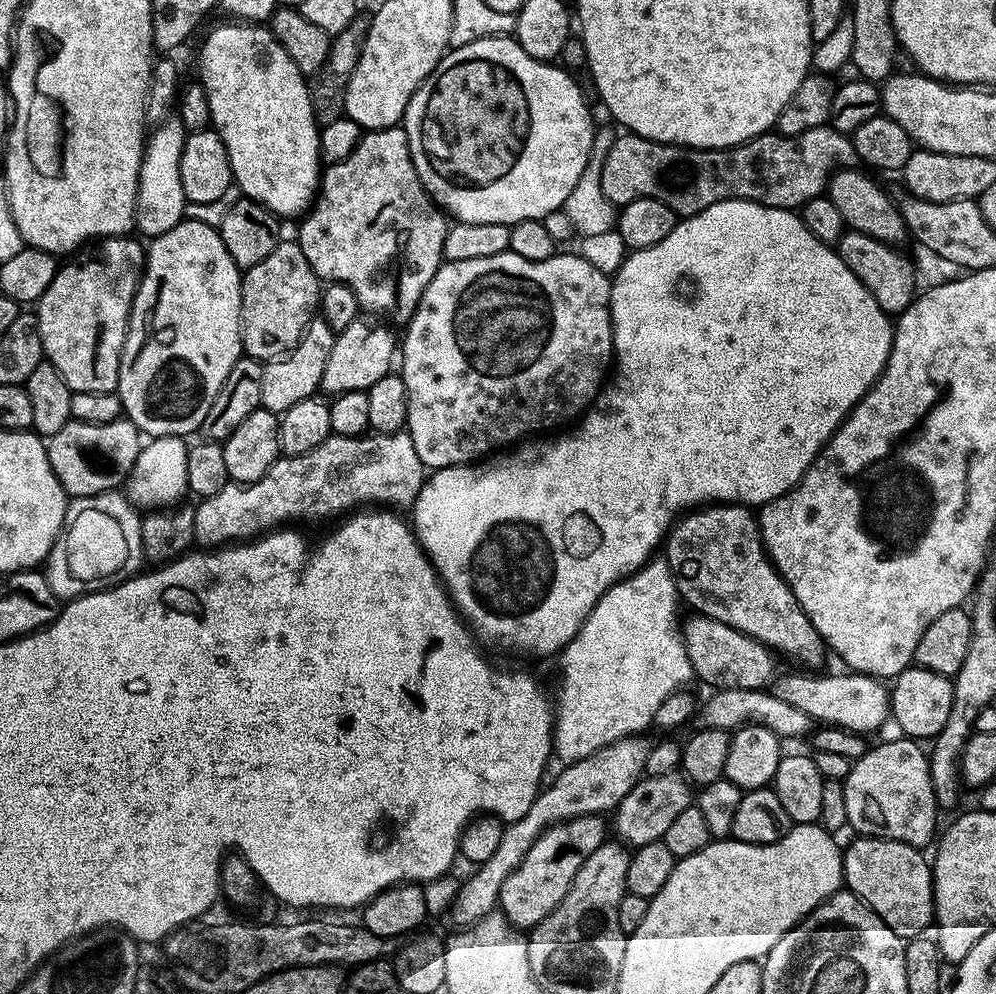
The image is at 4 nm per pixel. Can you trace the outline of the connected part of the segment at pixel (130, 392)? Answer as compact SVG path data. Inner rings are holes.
M183 219L174 230L166 230L166 234L151 237L146 248L146 259L142 269L140 284L136 288L136 297L132 303L132 313L128 323L126 342L120 359L120 373L118 374L118 386L116 392L120 398L120 406L123 415L131 420L145 437L157 436L187 437L187 432L196 432L200 424L206 418L218 390L222 390L222 382L234 370L234 362L238 362L242 355L242 341L240 338L240 281L242 269L230 258L230 250L222 242L219 231L213 225L197 220Z

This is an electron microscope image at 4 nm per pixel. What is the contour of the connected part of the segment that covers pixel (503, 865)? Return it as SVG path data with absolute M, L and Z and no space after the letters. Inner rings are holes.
M647 735L624 736L620 740L600 748L592 756L573 760L552 780L549 788L541 787L536 793L526 814L515 817L508 829L499 833L500 841L492 848L492 853L480 864L480 869L465 882L456 896L452 916L460 926L471 926L497 907L502 882L518 870L526 850L547 828L564 820L577 820L579 816L599 816L611 813L630 794L636 781L645 775L644 767L648 757L650 740ZM504 832L504 833L503 833Z

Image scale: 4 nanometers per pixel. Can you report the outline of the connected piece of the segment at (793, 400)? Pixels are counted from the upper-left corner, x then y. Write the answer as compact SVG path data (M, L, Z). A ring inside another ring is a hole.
M719 200L697 216L683 217L674 230L662 238L662 242L629 251L610 283L614 353L612 385L610 380L590 410L583 413L580 428L573 427L568 430L573 432L553 435L556 436L553 440L536 438L531 442L517 443L511 450L493 455L492 464L473 462L453 468L437 468L425 479L410 512L416 538L436 568L452 599L452 607L460 613L464 623L481 641L489 640L500 648L509 648L524 656L555 657L572 641L574 634L578 634L582 622L586 622L590 610L594 610L598 598L606 594L608 587L648 563L659 549L656 547L665 543L673 524L685 510L715 503L763 506L795 488L844 417L882 375L892 349L893 317L874 302L874 294L858 282L854 270L842 262L839 251L814 238L795 211L771 208L753 200Z

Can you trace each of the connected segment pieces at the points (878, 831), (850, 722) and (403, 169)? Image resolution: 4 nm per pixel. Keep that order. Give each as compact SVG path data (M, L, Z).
M899 738L900 740L888 740L885 744L869 747L868 751L860 757L859 760L853 763L852 769L848 771L848 777L843 780L842 788L844 788L844 816L848 819L850 827L856 831L860 836L877 836L880 840L897 840L903 844L908 844L911 848L918 848L921 850L927 849L927 844L933 843L936 832L936 812L938 813L938 805L936 802L936 795L934 794L934 786L930 778L930 766L928 765L929 753L924 752L919 743L911 738Z
M795 670L796 672L788 672L777 675L770 685L770 691L774 698L782 698L782 702L786 702L789 706L798 706L798 710L802 710L814 722L819 722L824 726L833 728L845 728L848 732L857 734L869 734L875 728L880 728L890 716L890 692L887 687L884 688L879 679L874 676L863 676L860 672L851 670L841 671L841 676L816 676L820 674L809 674L804 670Z
M400 126L365 131L360 137L354 154L350 154L350 158L346 158L337 164L327 165L323 169L316 198L300 222L300 236L298 235L300 249L302 250L302 254L306 254L306 262L310 262L310 266L315 270L316 275L320 277L321 281L350 286L350 290L354 290L354 298L358 298L361 309L365 313L375 314L380 318L393 316L400 323L400 326L407 325L408 320L418 306L418 302L422 298L422 294L426 290L426 286L430 282L430 278L434 278L434 274L439 270L444 260L444 243L446 242L446 234L450 227L445 213L441 211L436 201L429 196L428 191L424 188L424 184L418 178L416 167L410 154L410 142L406 138L403 127Z

